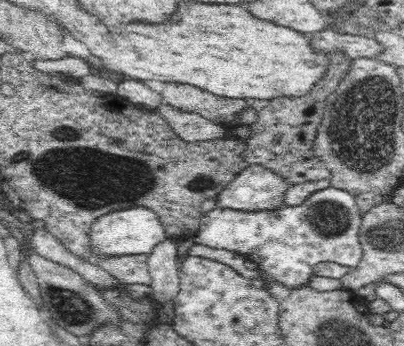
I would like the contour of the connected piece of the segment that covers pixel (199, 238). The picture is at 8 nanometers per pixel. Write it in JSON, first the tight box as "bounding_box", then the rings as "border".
{"bounding_box":[192,186,362,287],"border":[[[330,186],[311,193],[300,205],[284,205],[278,209],[244,211],[216,205],[215,209],[200,216],[198,232],[194,233],[192,238],[200,245],[236,251],[247,258],[250,257],[269,279],[275,279],[286,287],[300,287],[308,285],[316,264],[340,264],[350,269],[358,265],[362,257],[359,242],[361,221],[361,211],[355,196],[348,191]]]}

